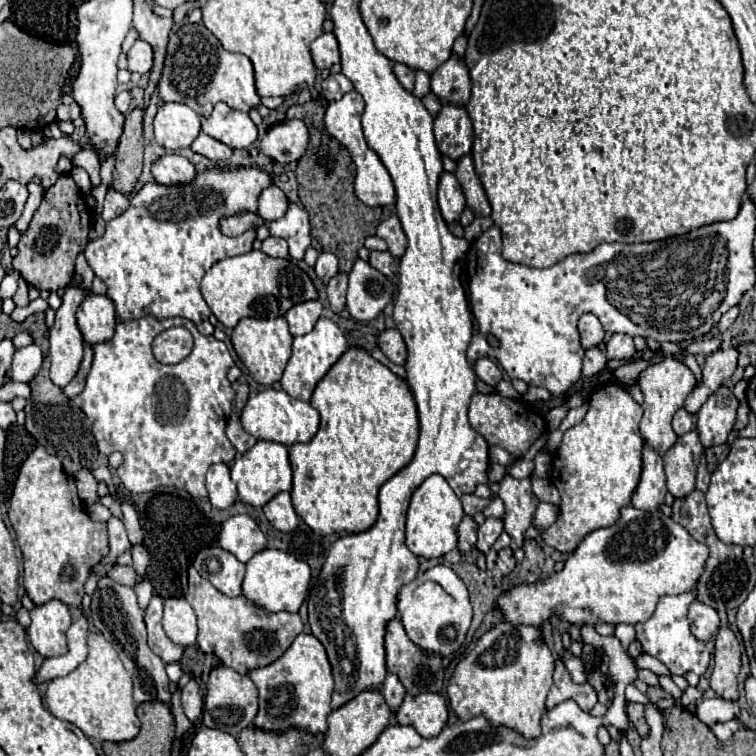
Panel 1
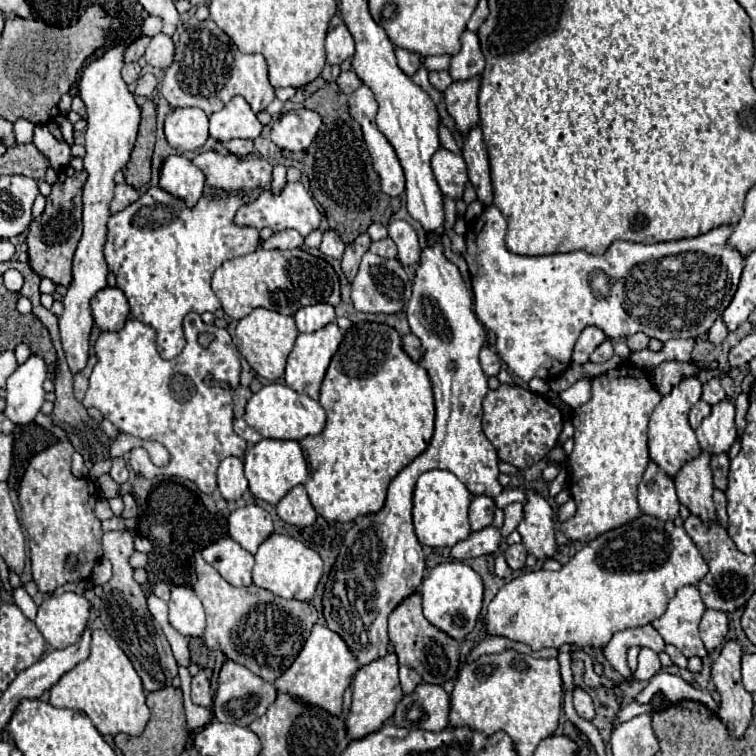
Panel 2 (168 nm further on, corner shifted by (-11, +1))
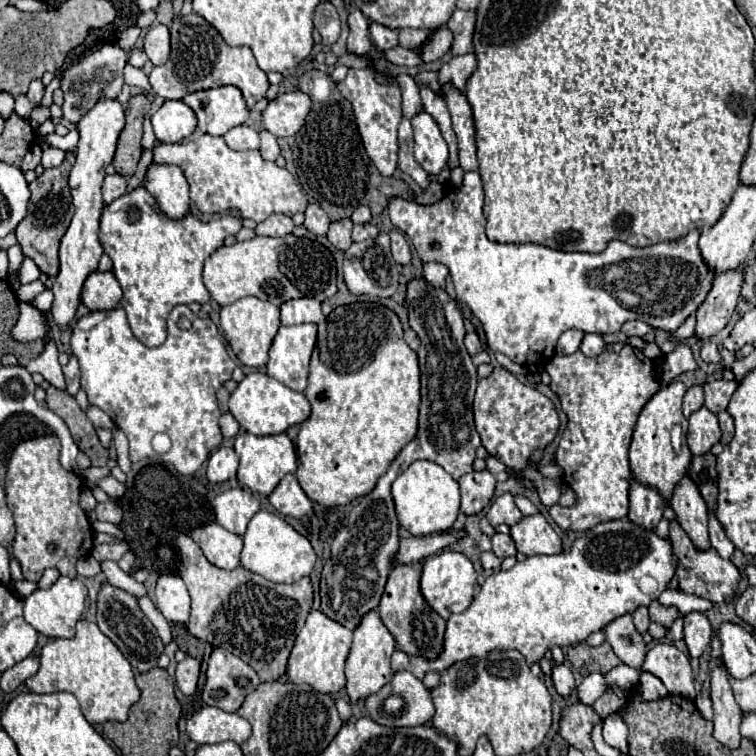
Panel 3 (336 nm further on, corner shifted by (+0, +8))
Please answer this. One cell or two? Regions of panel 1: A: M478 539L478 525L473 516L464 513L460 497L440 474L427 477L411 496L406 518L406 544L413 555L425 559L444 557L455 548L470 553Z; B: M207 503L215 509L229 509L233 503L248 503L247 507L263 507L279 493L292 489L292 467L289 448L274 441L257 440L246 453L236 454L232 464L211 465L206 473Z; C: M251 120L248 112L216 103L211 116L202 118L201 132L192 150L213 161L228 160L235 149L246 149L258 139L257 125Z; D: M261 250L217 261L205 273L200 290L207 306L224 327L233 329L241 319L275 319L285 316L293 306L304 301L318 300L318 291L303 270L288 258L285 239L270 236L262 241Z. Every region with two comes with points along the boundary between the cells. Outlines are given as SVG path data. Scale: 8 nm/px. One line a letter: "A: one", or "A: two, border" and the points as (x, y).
A: two, border (465, 513), (456, 527), (458, 547)
B: two, border (229, 465), (229, 476), (236, 486), (239, 502)
C: two, border (201, 132), (205, 132), (234, 149)
D: two, border (260, 250), (273, 257), (287, 258)

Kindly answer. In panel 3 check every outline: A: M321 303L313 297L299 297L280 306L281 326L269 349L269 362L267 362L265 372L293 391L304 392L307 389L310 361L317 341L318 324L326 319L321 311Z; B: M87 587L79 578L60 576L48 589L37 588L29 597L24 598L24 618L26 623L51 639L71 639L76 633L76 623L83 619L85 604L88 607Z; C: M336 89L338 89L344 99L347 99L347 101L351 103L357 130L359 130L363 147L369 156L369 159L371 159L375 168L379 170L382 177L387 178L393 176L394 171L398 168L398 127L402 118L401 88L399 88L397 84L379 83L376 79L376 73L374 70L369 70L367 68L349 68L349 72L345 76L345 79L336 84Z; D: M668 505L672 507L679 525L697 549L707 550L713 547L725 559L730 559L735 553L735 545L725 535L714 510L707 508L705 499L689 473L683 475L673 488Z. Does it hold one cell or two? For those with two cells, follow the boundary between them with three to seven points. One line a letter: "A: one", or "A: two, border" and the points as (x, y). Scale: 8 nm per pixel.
A: two, border (317, 324), (307, 322), (281, 326)
B: one
C: one
D: two, border (710, 510), (707, 513), (707, 533), (711, 546)

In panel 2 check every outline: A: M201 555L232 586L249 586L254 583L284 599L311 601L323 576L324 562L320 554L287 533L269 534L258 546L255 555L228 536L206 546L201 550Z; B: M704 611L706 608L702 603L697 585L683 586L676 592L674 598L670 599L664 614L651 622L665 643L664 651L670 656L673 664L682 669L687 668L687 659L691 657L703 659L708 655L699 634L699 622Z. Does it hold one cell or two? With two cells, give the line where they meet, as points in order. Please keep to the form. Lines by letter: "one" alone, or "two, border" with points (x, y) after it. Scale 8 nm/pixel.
A: two, border (254, 555), (254, 563), (251, 570), (253, 582)
B: two, border (665, 645), (671, 643), (687, 658)

